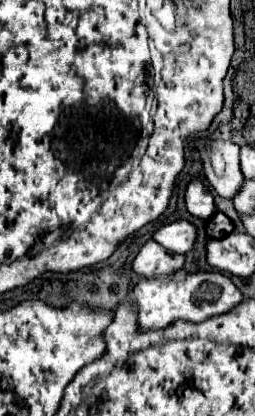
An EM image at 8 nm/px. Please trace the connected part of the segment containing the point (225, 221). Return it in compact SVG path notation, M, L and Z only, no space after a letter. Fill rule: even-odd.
M216 212L216 214L210 218L208 226L206 226L206 232L208 232L210 238L224 238L224 236L228 236L232 230L234 230L232 220L230 220L226 214L222 214L222 212Z

